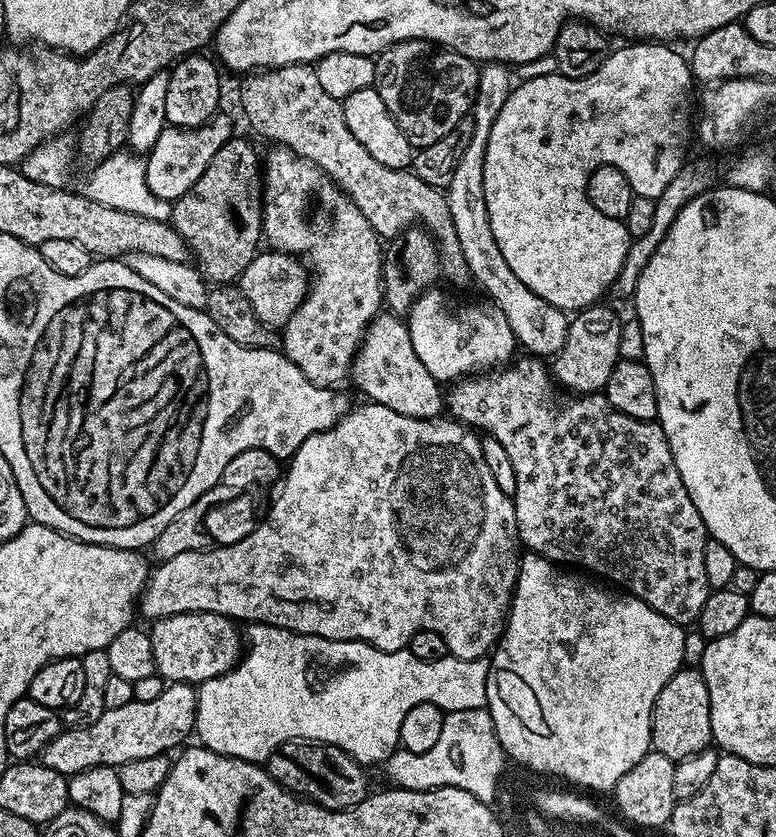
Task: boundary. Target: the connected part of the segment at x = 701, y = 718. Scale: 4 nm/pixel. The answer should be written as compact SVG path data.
M681 667L680 671L662 686L662 694L654 702L652 711L652 748L666 754L666 758L678 761L698 754L698 750L713 743L710 726L710 690L706 690L706 678L699 668Z

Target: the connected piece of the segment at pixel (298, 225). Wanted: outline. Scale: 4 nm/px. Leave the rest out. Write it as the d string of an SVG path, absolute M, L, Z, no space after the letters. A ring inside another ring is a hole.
M276 146L271 150L273 152L269 156L266 156L262 164L262 211L264 213L264 230L262 236L267 243L268 240L272 243L269 245L275 251L291 252L293 256L303 258L310 269L310 283L306 298L298 306L298 310L294 310L292 317L284 323L282 329L282 351L290 362L294 362L294 366L298 366L298 370L302 370L302 374L306 378L310 378L310 382L314 382L319 388L332 388L336 386L336 383L343 376L345 379L351 373L352 362L356 359L356 351L359 350L360 344L364 340L364 331L372 323L373 318L381 315L382 305L384 304L384 253L382 251L382 240L381 237L376 235L376 231L370 226L370 222L366 222L366 218L362 218L362 210L358 210L358 206L354 206L352 199L345 196L331 182L324 182L324 185L321 186L320 200L324 203L324 212L318 213L316 220L312 220L312 175L314 175L314 169L311 162L298 154L294 154L289 148Z

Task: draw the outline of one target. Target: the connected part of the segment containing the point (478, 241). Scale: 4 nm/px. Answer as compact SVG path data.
M488 62L480 68L476 98L472 101L470 109L474 132L469 146L454 167L454 176L450 179L446 195L450 206L450 218L454 218L454 230L458 230L458 242L462 245L466 266L470 266L475 287L480 287L488 295L485 297L496 304L498 310L502 310L502 314L506 314L506 322L510 322L510 330L514 330L517 345L525 353L537 358L551 358L560 352L566 342L569 313L562 311L558 306L550 306L546 298L538 298L538 294L534 294L534 290L530 290L530 286L526 286L522 278L518 278L518 274L510 270L506 258L502 258L502 250L498 250L498 242L494 242L494 230L490 230L490 214L486 210L486 142L490 138L490 126L494 126L494 118L498 118L498 110L502 110L513 87L513 73L505 65Z

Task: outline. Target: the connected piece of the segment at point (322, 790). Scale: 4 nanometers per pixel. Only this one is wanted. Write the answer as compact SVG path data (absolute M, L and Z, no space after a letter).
M291 740L273 750L266 762L266 771L287 792L312 800L332 812L358 806L358 802L370 795L368 776L364 773L367 771L349 752L343 752L338 746L313 744L311 740Z

